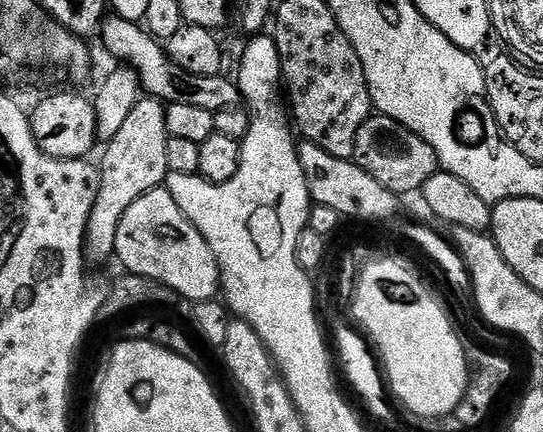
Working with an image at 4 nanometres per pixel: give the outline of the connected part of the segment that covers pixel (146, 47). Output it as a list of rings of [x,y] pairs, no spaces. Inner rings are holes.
[[[117,17],[111,18],[100,32],[101,39],[108,54],[115,55],[119,64],[131,67],[138,74],[143,92],[166,105],[196,105],[199,109],[215,112],[242,103],[242,94],[233,78],[226,79],[225,74],[200,77],[196,73],[188,73],[188,69],[180,69],[180,65],[170,60],[165,46],[139,24]]]

